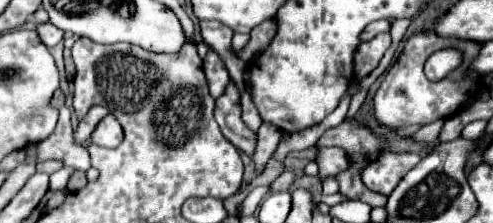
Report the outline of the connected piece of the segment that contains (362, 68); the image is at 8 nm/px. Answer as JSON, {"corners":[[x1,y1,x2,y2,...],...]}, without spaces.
{"corners":[[380,33,376,35,372,41,366,41,358,47,356,55,354,55,354,73,358,79,364,79,366,75,370,75,380,59,384,57,384,53,388,51,388,47,392,45,392,37,390,33]]}

